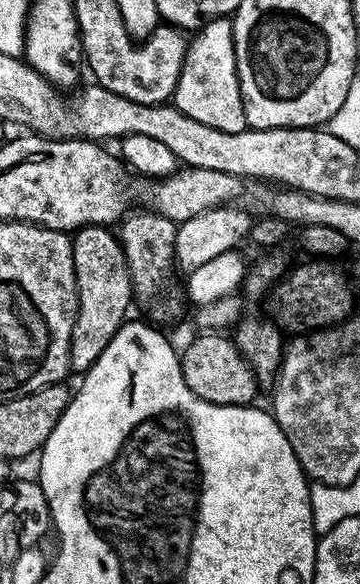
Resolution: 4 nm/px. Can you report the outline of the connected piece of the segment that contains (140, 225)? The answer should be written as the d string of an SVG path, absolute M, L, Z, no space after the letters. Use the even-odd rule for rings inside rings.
M141 208L141 213L132 211L127 214L119 222L118 236L120 238L120 245L124 248L126 255L126 263L130 271L130 279L134 286L134 293L137 298L140 297L144 301L152 301L152 317L153 322L156 321L176 321L184 313L185 302L179 301L176 297L156 297L164 289L164 284L168 281L168 276L171 275L172 269L174 273L174 262L176 260L176 230L178 228L177 222L166 219L162 215L152 212L151 208Z

